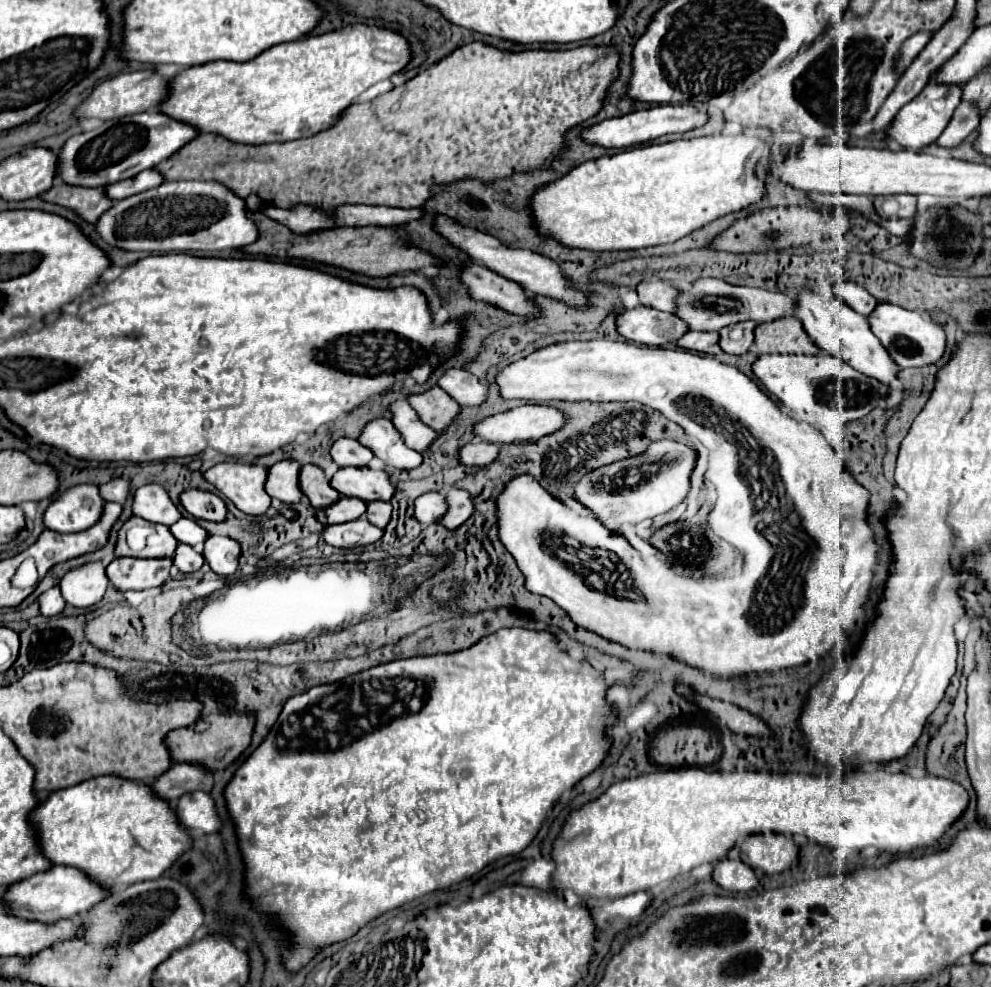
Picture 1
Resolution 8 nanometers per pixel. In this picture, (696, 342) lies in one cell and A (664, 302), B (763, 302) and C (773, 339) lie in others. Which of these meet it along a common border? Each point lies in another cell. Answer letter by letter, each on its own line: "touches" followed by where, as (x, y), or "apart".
A: apart
B: touches (703, 331)
C: apart

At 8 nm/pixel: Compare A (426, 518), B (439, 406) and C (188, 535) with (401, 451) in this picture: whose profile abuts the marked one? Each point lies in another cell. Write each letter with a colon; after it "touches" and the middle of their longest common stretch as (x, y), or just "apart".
A: apart
B: apart
C: apart

